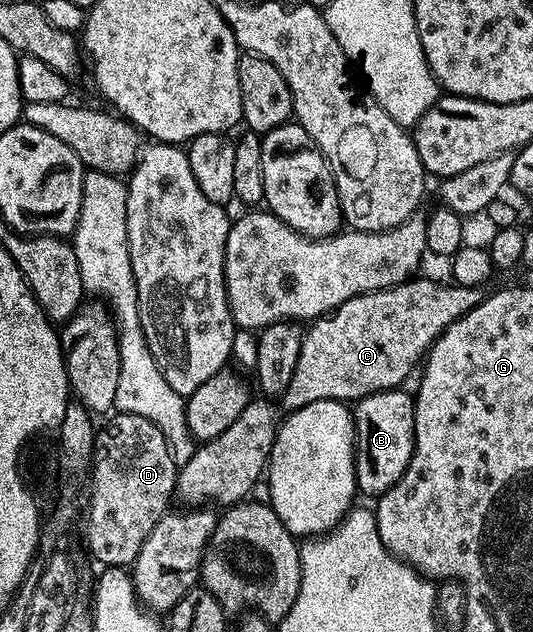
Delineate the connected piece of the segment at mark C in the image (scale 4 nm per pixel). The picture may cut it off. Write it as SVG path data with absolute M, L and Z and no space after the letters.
M414 276L403 285L393 285L389 289L377 289L374 293L361 293L347 299L338 309L330 309L323 317L316 318L310 329L304 330L299 351L299 363L281 394L280 404L292 411L307 407L307 403L316 401L343 401L356 403L361 398L378 393L384 389L396 389L404 386L405 380L413 373L413 368L422 364L429 348L440 337L441 332L451 323L455 323L467 311L487 296L480 285L463 287L456 283L440 285L429 277Z

